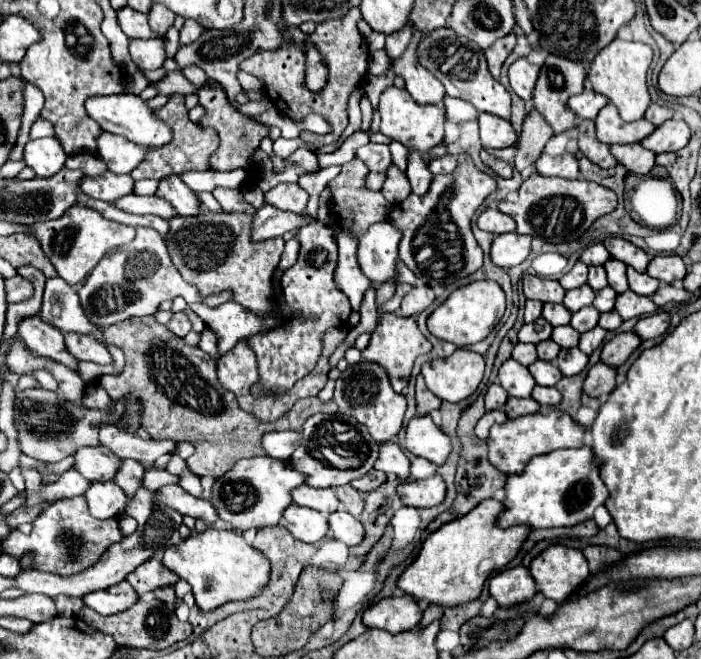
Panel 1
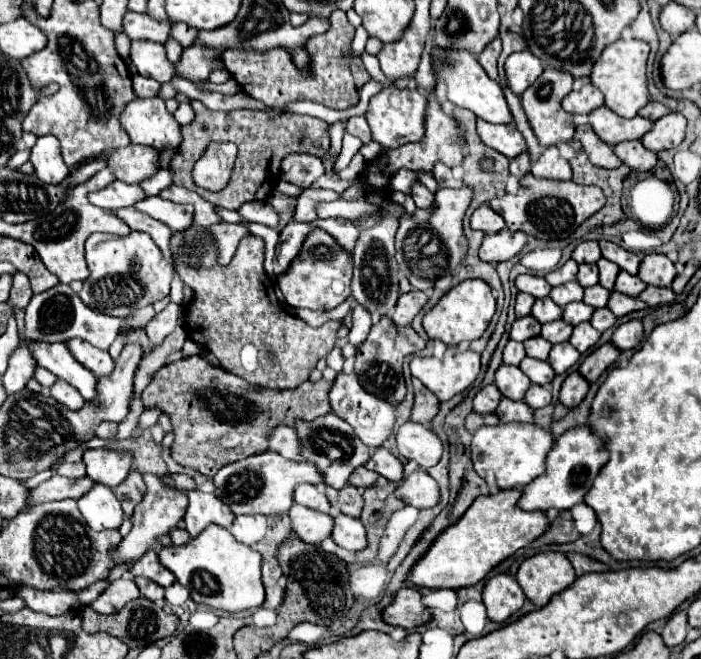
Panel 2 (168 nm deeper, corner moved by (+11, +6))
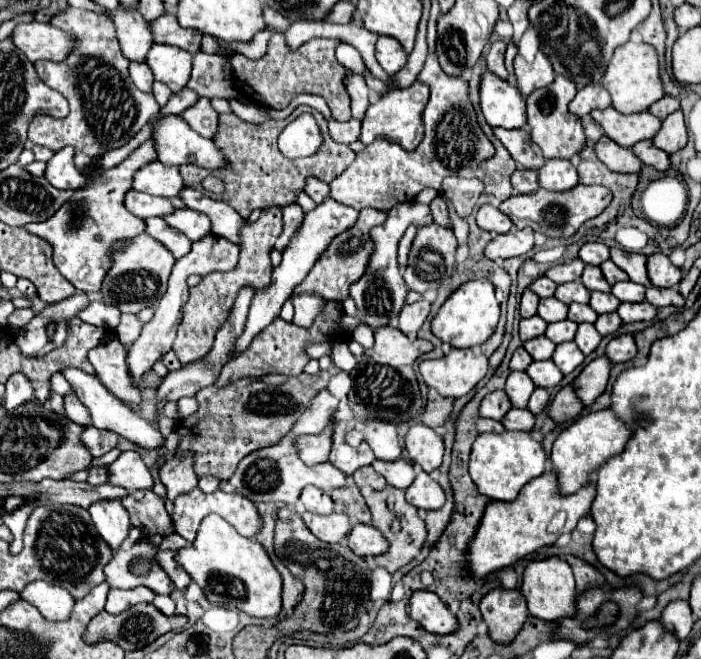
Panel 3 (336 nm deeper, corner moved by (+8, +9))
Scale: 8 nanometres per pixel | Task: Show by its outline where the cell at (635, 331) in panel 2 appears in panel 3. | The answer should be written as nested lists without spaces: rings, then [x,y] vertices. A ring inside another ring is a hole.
[[[632,334],[614,336],[614,338],[608,342],[606,356],[610,358],[612,364],[632,360],[632,358],[636,356],[636,342],[634,342],[634,336],[632,336]]]

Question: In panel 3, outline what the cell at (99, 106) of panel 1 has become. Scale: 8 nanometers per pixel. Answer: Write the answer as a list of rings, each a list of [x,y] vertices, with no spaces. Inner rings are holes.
[[[158,116],[152,124],[152,140],[156,144],[158,160],[164,164],[198,164],[204,168],[224,166],[224,156],[216,146],[196,134],[182,116]]]

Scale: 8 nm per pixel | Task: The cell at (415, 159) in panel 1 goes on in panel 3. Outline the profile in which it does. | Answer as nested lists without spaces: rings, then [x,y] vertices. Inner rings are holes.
[[[436,196],[432,202],[430,202],[430,212],[432,212],[432,218],[436,224],[442,224],[442,226],[452,226],[450,218],[448,218],[448,208],[446,208],[446,202]]]

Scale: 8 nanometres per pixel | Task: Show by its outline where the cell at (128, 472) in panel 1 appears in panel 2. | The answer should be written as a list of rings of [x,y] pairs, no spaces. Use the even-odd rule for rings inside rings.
[[[133,471],[117,489],[115,489],[115,495],[125,511],[127,517],[133,515],[133,509],[135,505],[141,501],[141,497],[145,495],[145,483],[141,479],[141,473],[139,471]]]

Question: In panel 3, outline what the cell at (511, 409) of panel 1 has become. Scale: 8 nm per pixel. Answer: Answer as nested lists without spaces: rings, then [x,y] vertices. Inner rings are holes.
[[[510,408],[502,424],[506,430],[530,430],[534,426],[534,414],[526,408]]]

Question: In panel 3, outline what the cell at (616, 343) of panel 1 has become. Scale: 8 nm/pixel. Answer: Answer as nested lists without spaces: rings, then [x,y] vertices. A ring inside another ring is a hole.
[[[606,356],[594,358],[590,364],[584,366],[580,376],[572,382],[576,388],[578,398],[584,402],[584,406],[590,406],[606,388],[608,384],[608,374],[610,374],[612,364],[608,362]]]

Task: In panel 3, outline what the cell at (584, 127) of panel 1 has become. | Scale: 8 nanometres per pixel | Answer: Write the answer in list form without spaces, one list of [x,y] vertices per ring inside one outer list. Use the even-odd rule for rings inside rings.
[[[602,136],[596,146],[596,156],[612,170],[612,172],[638,172],[642,162],[632,154],[630,148],[622,148],[612,142],[608,136]]]

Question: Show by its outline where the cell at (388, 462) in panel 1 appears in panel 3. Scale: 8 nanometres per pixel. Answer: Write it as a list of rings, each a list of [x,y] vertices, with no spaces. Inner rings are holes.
[[[402,458],[392,460],[392,462],[374,460],[372,462],[372,468],[378,474],[382,474],[390,486],[398,486],[402,490],[406,490],[414,482],[414,478],[416,478],[416,472],[414,472],[412,464],[406,462],[406,460],[402,460]]]

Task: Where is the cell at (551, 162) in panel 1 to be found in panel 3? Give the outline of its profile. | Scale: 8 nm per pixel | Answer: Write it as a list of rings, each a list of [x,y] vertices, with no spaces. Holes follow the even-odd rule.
[[[560,158],[546,160],[546,164],[538,170],[538,180],[546,190],[568,190],[578,184],[576,168],[570,164],[570,160]]]

